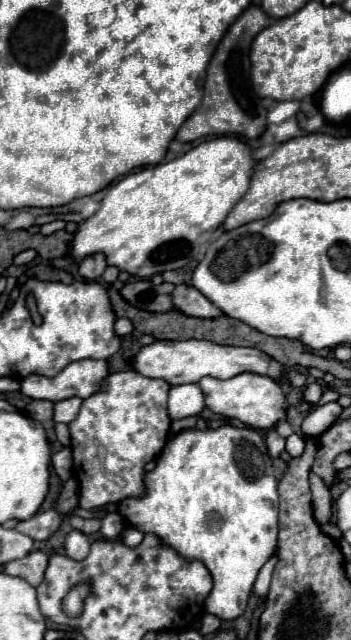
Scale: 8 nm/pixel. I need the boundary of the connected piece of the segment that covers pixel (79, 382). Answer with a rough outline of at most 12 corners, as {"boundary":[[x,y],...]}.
{"boundary":[[77,360],[55,378],[31,374],[21,392],[39,400],[89,398],[107,360]]}

